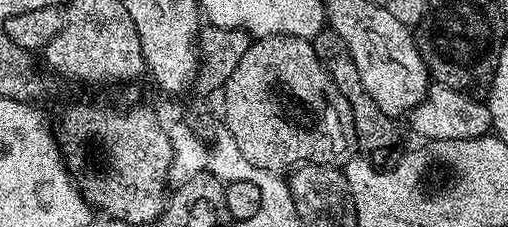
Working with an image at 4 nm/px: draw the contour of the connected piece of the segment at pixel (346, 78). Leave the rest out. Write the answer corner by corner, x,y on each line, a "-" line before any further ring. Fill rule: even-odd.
325,27
317,37
311,38
311,43
314,55
318,55
330,79
334,79
338,91
346,95
346,103
350,103
350,111
354,115
357,150
377,167
395,166
402,156
400,129
392,122
395,120
383,113
378,103
374,103
374,99
370,99
370,95
362,87
362,75
358,75
358,67
354,67
354,59
350,55
350,47
346,47
346,39
342,39
342,35
338,35
331,27

